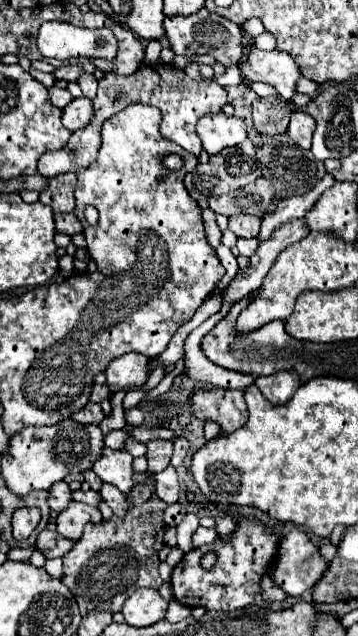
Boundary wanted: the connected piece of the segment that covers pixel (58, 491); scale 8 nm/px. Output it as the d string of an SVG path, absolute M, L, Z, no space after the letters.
M57 481L55 485L51 485L51 487L47 489L47 493L49 493L47 503L49 503L49 507L51 507L55 513L63 511L63 509L67 507L67 503L71 501L69 491L71 491L71 489L69 489L69 485L67 485L65 481Z

